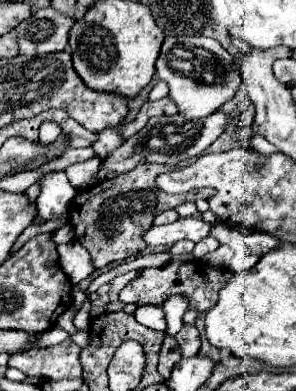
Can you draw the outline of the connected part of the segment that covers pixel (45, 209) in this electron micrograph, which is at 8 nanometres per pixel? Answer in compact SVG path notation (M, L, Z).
M49 172L37 180L39 184L39 196L37 196L37 212L43 216L43 220L53 220L67 212L75 188L69 184L65 172Z

